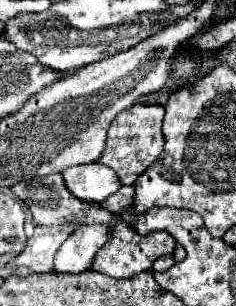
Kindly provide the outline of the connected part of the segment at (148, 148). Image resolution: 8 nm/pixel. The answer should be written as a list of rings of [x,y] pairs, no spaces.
[[[134,104],[132,108],[122,110],[112,120],[110,130],[108,130],[106,148],[102,152],[102,158],[98,158],[98,162],[112,168],[120,184],[124,186],[132,184],[162,154],[162,148],[164,148],[162,118],[164,118],[164,108],[160,104]]]

